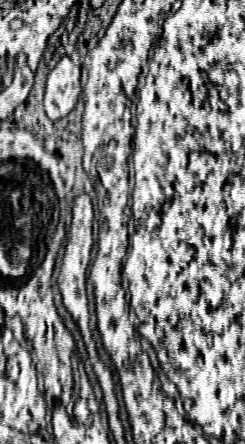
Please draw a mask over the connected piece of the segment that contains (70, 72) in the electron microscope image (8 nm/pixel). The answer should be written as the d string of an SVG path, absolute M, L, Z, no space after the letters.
M63 56L47 76L47 86L45 86L47 116L51 120L65 118L75 108L79 94L81 94L79 66L75 66L69 56Z

